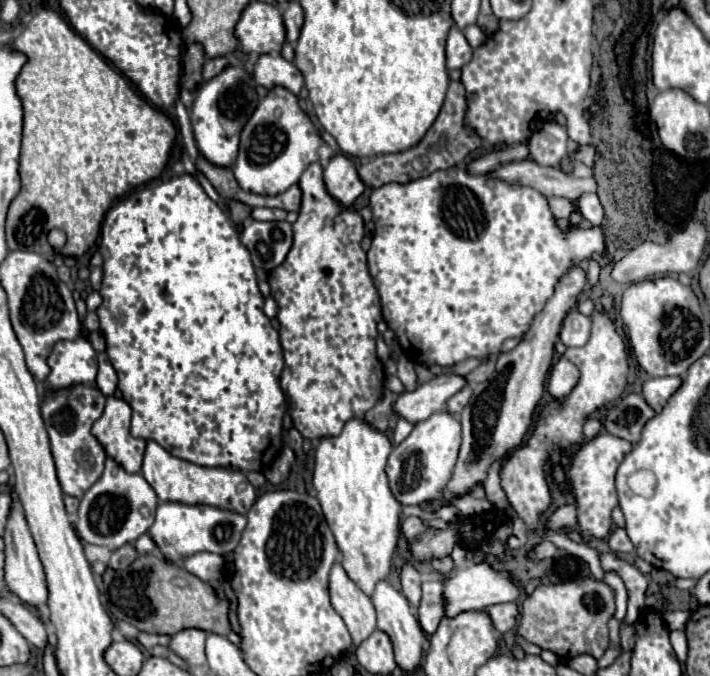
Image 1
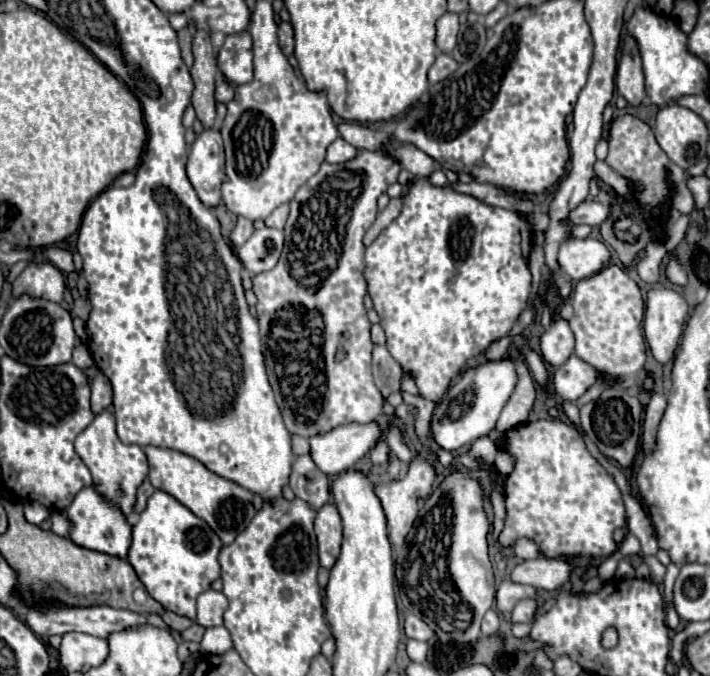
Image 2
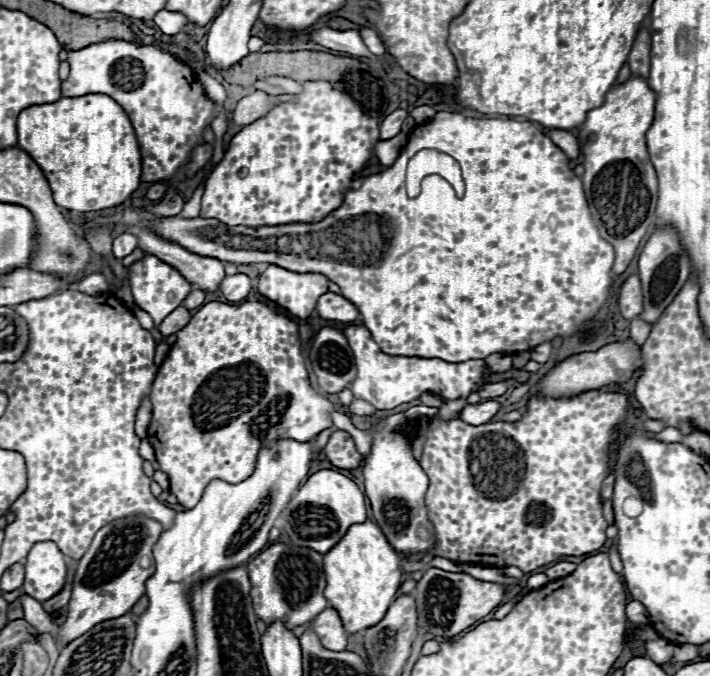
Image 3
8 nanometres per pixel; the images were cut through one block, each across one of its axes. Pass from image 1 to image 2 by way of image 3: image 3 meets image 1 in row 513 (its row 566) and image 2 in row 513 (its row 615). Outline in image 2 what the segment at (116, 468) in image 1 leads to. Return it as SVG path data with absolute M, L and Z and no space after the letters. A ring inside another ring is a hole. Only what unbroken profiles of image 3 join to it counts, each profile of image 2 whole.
M88 486L82 492L78 492L78 496L68 508L68 520L70 520L70 540L74 544L110 556L126 558L132 542L132 526L128 522L128 516L102 492L98 492L96 486Z

